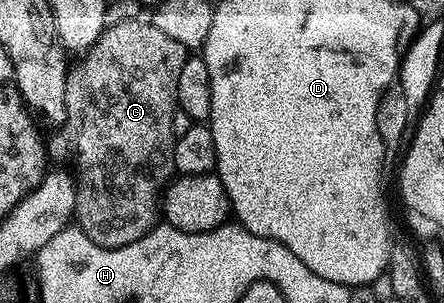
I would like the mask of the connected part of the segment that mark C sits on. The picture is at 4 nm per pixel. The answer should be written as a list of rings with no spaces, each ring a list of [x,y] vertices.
[[[148,19],[145,20],[121,20],[118,24],[110,23],[102,32],[93,47],[84,55],[81,69],[78,72],[70,71],[65,78],[65,120],[56,129],[53,141],[48,141],[47,148],[57,162],[61,162],[64,156],[77,156],[77,162],[81,166],[81,174],[77,176],[76,210],[74,219],[81,232],[87,234],[96,245],[101,248],[118,248],[129,245],[133,241],[145,235],[149,229],[156,225],[159,216],[159,197],[164,184],[171,176],[171,161],[173,158],[172,118],[178,110],[177,87],[179,86],[179,74],[183,71],[183,62],[187,59],[187,49],[175,38],[163,34]]]

